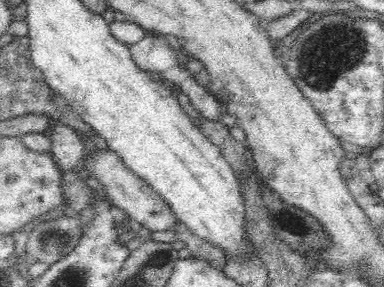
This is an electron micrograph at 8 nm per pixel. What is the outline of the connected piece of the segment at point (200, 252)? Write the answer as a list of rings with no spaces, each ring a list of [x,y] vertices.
[[[185,225],[179,227],[179,233],[177,233],[177,235],[173,235],[173,233],[169,233],[169,231],[167,231],[167,233],[159,233],[159,231],[155,231],[155,233],[149,235],[149,241],[169,243],[169,245],[171,245],[173,241],[183,241],[183,243],[187,245],[187,249],[191,251],[193,257],[205,261],[207,265],[211,265],[211,267],[215,267],[215,269],[219,269],[219,271],[225,271],[227,261],[229,261],[229,257],[227,257],[221,249],[211,247],[211,245],[207,245],[205,241],[201,241],[201,239],[195,237]]]

